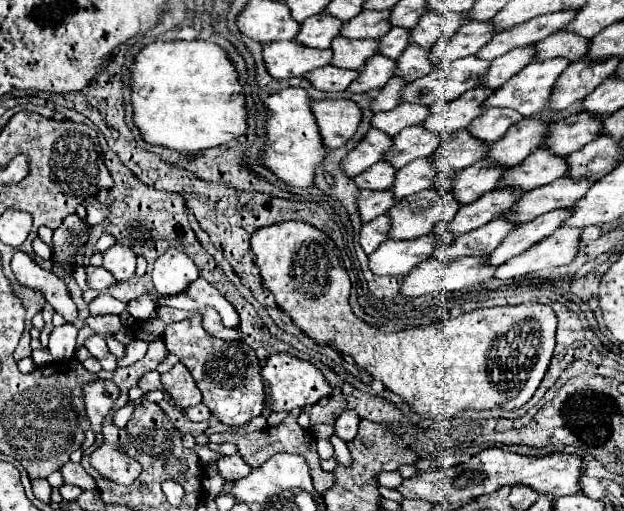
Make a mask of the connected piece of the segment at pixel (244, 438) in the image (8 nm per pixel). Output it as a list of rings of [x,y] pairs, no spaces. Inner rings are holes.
[[[288,415],[288,421],[286,423],[280,423],[278,427],[266,427],[262,431],[254,431],[254,433],[214,433],[210,435],[210,441],[212,443],[222,443],[222,441],[230,441],[238,447],[238,455],[246,461],[246,465],[250,467],[258,467],[262,465],[264,461],[268,461],[272,455],[276,453],[296,453],[296,455],[302,455],[308,465],[310,465],[310,473],[312,473],[312,481],[314,481],[314,489],[324,495],[332,485],[334,485],[334,475],[332,473],[326,473],[322,471],[320,467],[320,459],[318,459],[318,453],[316,453],[316,439],[310,431],[302,429],[298,423],[296,423],[296,417]]]

